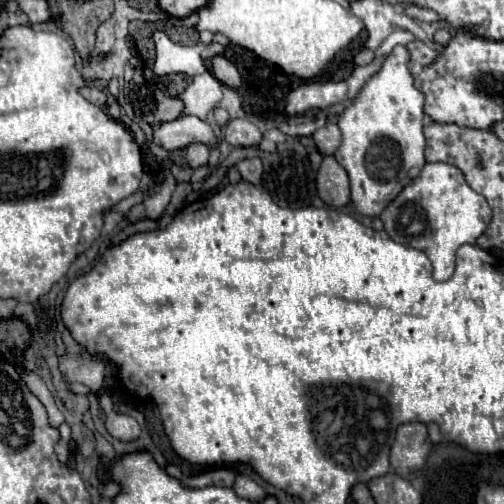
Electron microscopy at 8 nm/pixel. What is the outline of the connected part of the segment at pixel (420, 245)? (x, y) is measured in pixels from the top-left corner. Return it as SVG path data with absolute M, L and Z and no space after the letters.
M438 162L426 164L420 176L388 204L380 218L394 242L422 250L430 258L434 280L448 280L454 272L456 250L462 244L476 244L492 218L492 210L486 198L466 184L464 174L456 166Z

